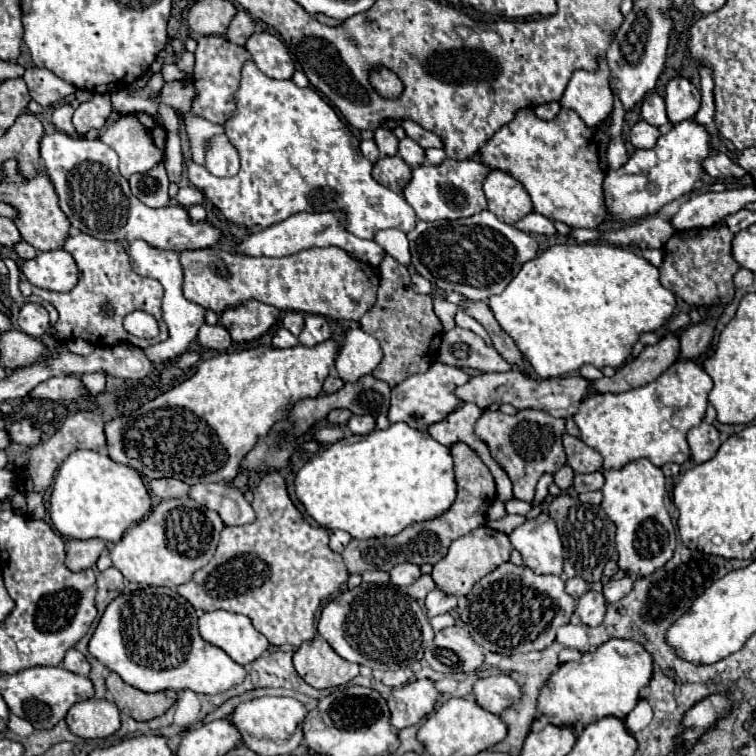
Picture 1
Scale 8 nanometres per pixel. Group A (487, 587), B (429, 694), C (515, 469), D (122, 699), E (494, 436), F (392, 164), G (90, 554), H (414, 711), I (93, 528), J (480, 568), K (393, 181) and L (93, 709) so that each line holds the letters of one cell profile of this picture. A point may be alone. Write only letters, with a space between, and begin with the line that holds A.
A
B H
C E
D
F K
G
I
J
L

